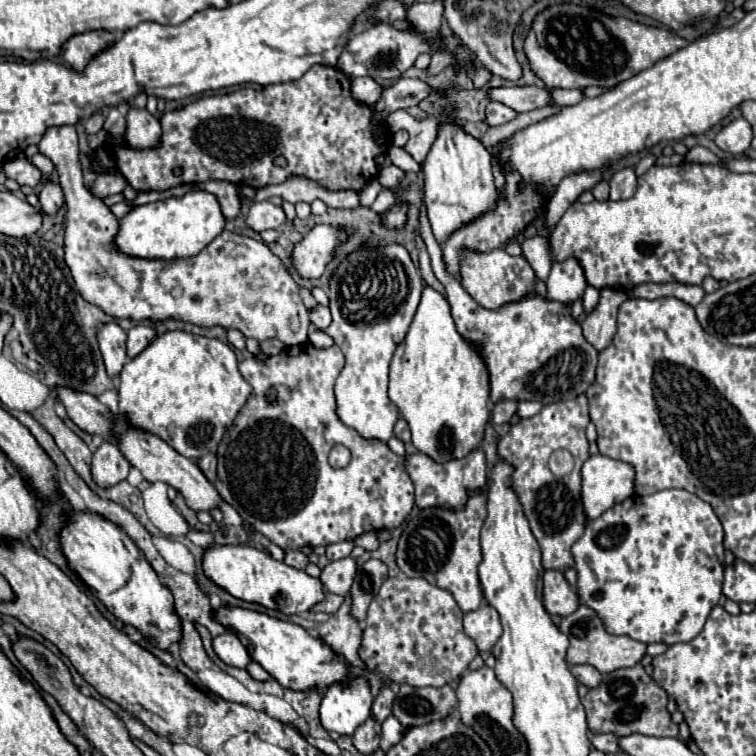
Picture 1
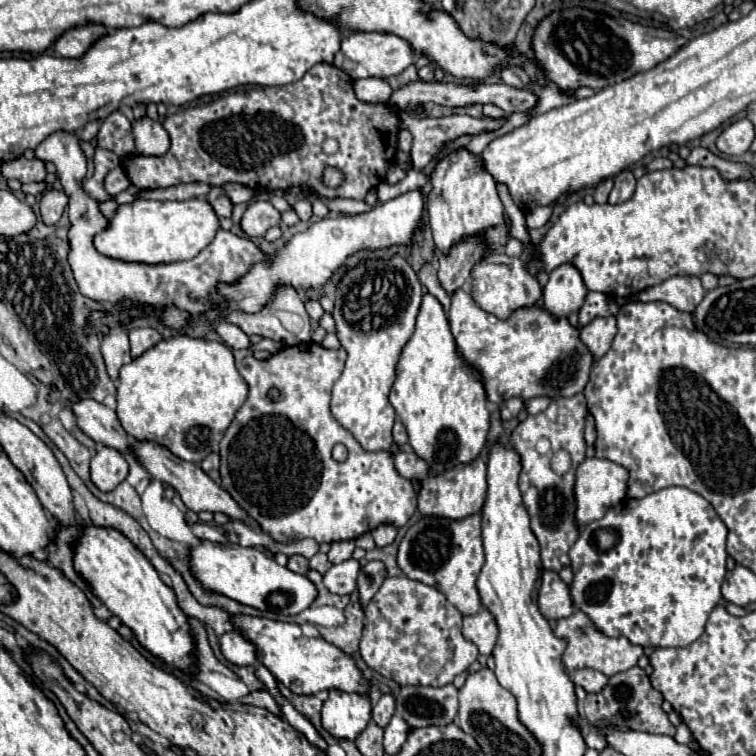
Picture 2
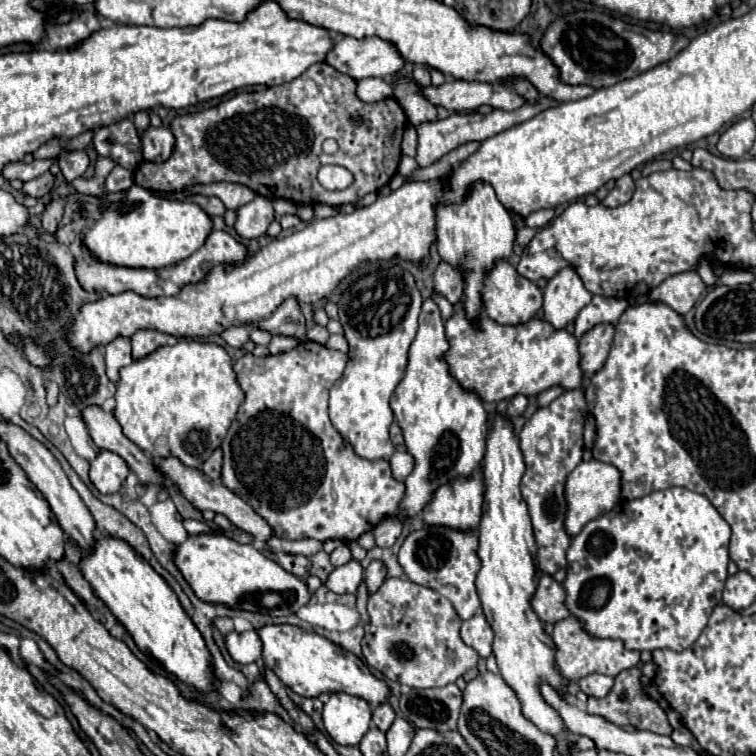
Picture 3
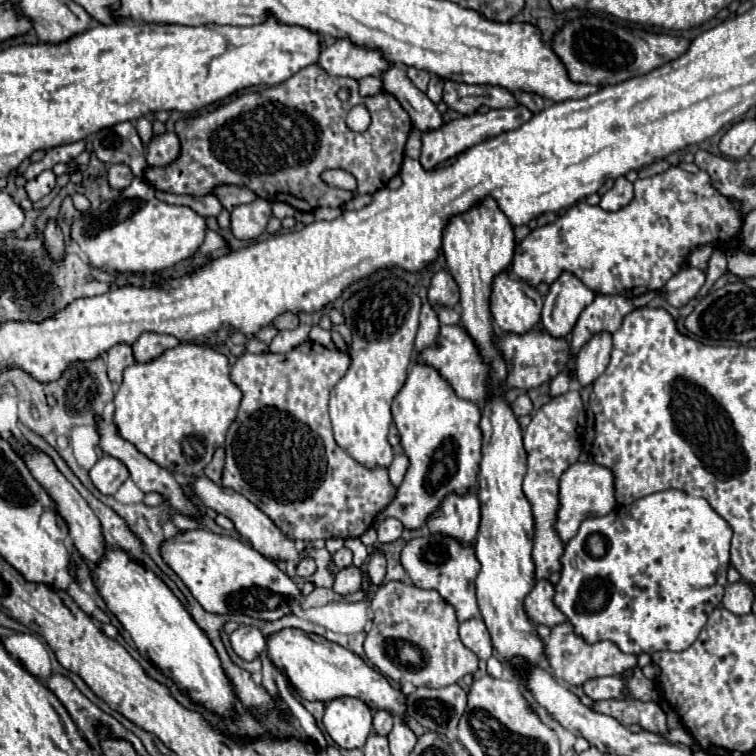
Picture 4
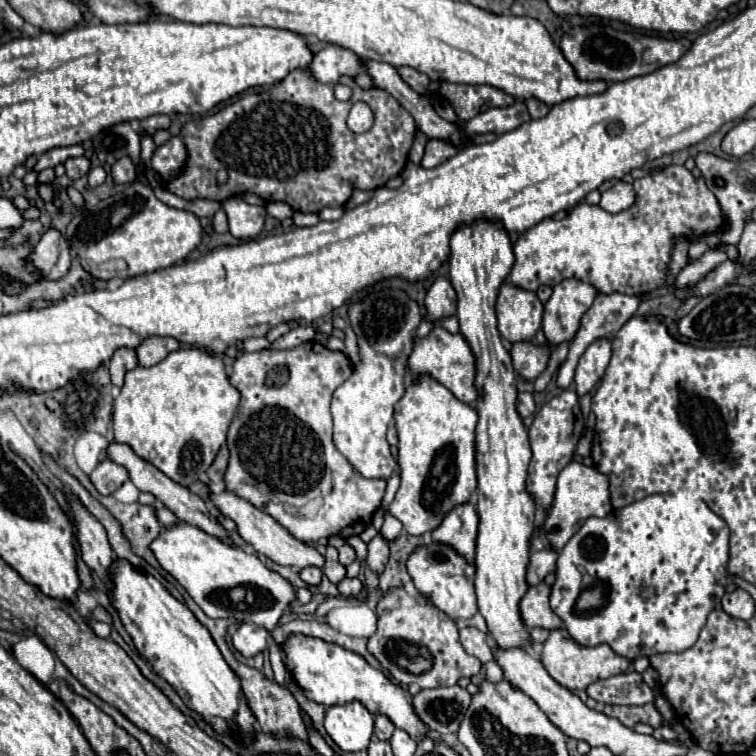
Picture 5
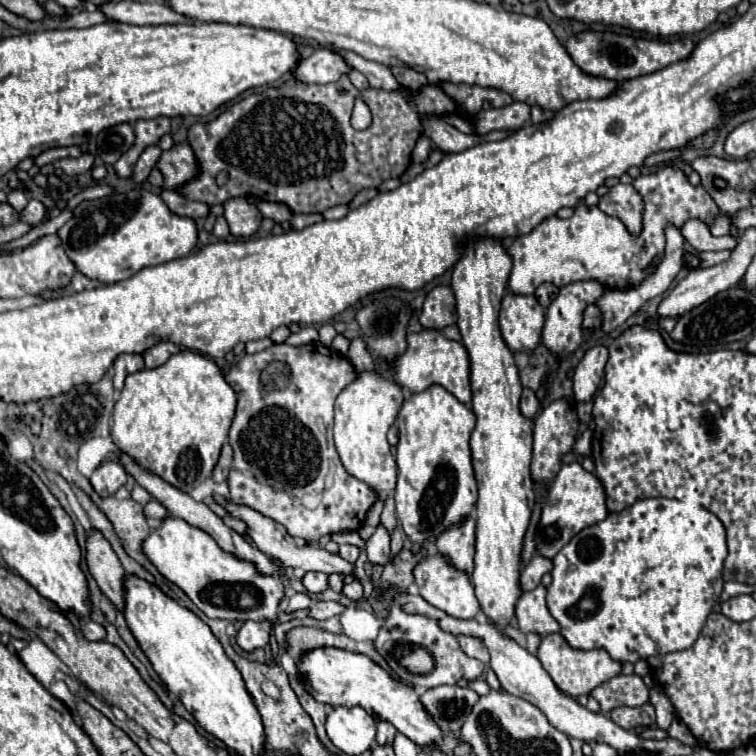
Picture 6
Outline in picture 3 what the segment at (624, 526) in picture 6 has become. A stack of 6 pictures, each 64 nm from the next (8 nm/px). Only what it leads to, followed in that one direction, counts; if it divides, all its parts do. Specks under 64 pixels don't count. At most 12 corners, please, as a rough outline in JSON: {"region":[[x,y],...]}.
{"region":[[706,496],[620,502],[568,548],[566,606],[686,650],[728,578]]}

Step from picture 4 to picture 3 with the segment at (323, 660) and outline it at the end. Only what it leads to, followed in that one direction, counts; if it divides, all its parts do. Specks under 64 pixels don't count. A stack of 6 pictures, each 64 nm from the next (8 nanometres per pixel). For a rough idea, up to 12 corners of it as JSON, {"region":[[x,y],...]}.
{"region":[[256,632],[264,666],[298,696],[344,692],[372,708],[388,686],[324,636]]}

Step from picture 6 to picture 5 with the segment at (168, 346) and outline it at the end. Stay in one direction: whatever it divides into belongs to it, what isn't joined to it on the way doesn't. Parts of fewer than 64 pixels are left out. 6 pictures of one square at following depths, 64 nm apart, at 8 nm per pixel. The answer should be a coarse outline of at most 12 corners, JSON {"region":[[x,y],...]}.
{"region":[[150,336],[136,348],[140,366],[154,366],[180,342],[170,336]]}

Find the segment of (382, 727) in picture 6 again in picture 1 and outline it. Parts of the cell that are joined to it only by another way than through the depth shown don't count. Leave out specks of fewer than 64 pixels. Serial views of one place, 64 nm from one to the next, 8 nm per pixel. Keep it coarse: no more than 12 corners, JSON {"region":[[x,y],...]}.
{"region":[[382,686],[372,704],[372,716],[384,722],[392,714],[394,690]]}

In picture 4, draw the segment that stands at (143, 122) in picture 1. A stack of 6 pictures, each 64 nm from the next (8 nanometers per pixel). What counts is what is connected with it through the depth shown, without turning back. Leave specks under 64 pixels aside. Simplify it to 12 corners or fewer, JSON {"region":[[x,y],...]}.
{"region":[[174,132],[154,134],[146,146],[150,166],[168,166],[180,154]]}

